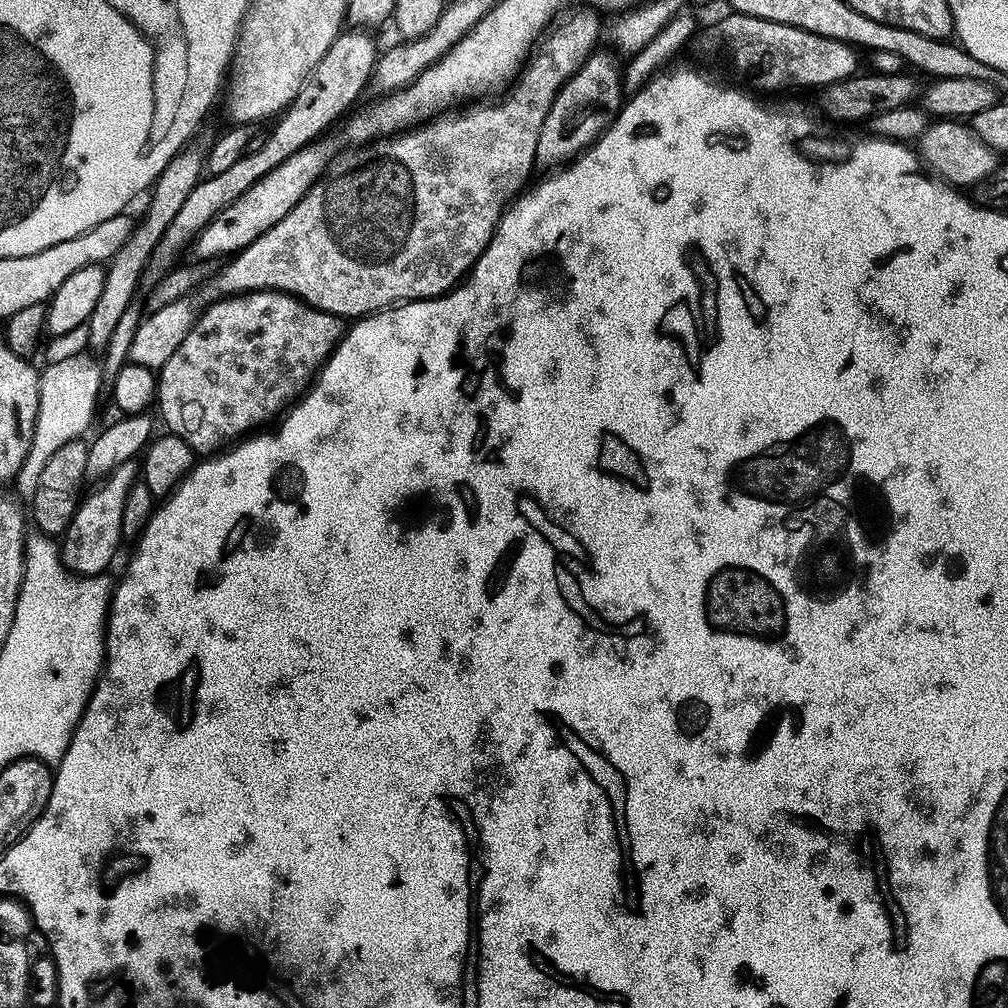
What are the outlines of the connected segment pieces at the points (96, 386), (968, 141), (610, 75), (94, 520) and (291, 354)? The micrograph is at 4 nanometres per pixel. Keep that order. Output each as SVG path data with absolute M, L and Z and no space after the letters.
M68 356L65 360L56 360L48 369L40 372L40 401L38 402L38 414L36 415L36 425L34 426L34 438L30 450L20 467L21 472L16 475L14 487L17 493L27 493L29 489L38 486L38 475L42 470L46 470L46 462L54 454L54 450L62 450L66 442L79 440L85 434L84 431L92 424L92 415L96 412L96 399L100 396L100 380L102 381L102 368L99 363L96 364L86 356Z
M942 118L929 123L928 129L919 136L918 146L923 167L945 185L955 186L960 190L971 189L980 181L987 180L1002 164L998 153L986 146L986 142L982 142L982 138L978 138L967 123L957 122L955 119Z
M603 50L593 52L588 61L558 90L554 106L550 106L546 122L542 122L542 134L538 134L536 164L548 168L544 170L552 170L579 156L599 140L605 128L610 127L625 99L621 61L616 61Z
M128 460L99 481L92 493L89 491L81 499L80 506L62 537L62 559L69 572L78 576L98 576L109 571L107 568L116 556L116 547L122 544L123 507L137 480L137 461Z
M267 290L263 292L241 292L238 296L225 296L211 301L197 315L196 325L190 330L190 334L186 334L186 338L182 338L182 346L178 346L178 350L174 350L174 354L170 354L170 362L166 362L158 370L155 403L158 408L160 404L160 416L164 419L165 426L168 427L165 429L173 436L181 436L192 447L193 453L215 454L225 446L271 425L285 409L295 404L308 391L312 381L316 378L317 372L324 367L324 363L328 361L332 351L340 343L340 337L344 335L345 331L346 324L341 317L326 314L314 306L305 304L298 297L288 295L286 292L269 292Z

